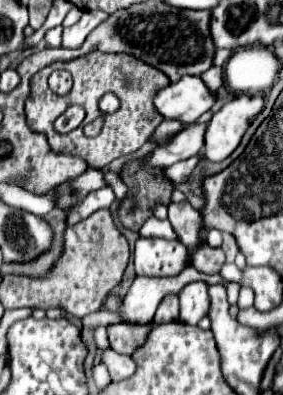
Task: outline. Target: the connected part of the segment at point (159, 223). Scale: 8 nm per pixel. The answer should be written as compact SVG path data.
M151 216L145 224L143 224L143 228L141 228L141 232L139 232L143 238L163 238L163 240L177 240L177 234L175 234L175 230L171 228L171 224L169 224L169 220L157 220L155 216Z

